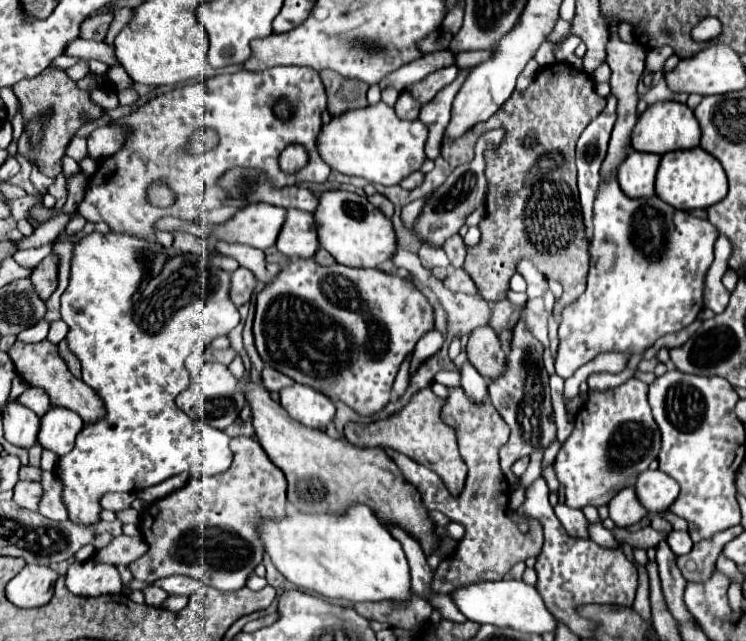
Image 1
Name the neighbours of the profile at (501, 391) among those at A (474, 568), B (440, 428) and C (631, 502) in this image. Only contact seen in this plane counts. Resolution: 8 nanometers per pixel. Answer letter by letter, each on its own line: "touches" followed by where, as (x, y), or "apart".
A: touches (505, 443)
B: apart
C: apart

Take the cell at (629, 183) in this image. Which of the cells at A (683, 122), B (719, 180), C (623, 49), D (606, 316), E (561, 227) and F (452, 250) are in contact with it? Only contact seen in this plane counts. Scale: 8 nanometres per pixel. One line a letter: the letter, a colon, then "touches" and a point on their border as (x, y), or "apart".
A: touches (645, 151)
B: touches (655, 175)
C: touches (622, 160)
D: touches (625, 193)
E: apart
F: apart

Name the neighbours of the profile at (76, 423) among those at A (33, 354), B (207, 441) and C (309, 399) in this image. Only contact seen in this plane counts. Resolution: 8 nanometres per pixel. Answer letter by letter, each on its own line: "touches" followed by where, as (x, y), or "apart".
A: touches (71, 410)
B: touches (74, 442)
C: apart

